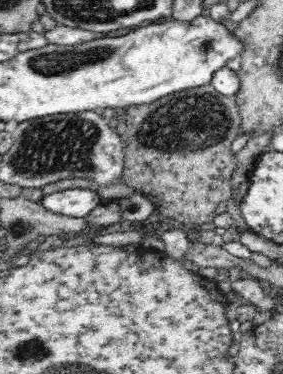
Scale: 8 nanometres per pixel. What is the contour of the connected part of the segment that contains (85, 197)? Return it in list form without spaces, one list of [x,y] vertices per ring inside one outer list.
[[[75,187],[64,189],[42,197],[40,204],[51,212],[60,213],[67,217],[87,217],[97,205],[106,202],[96,190]]]

